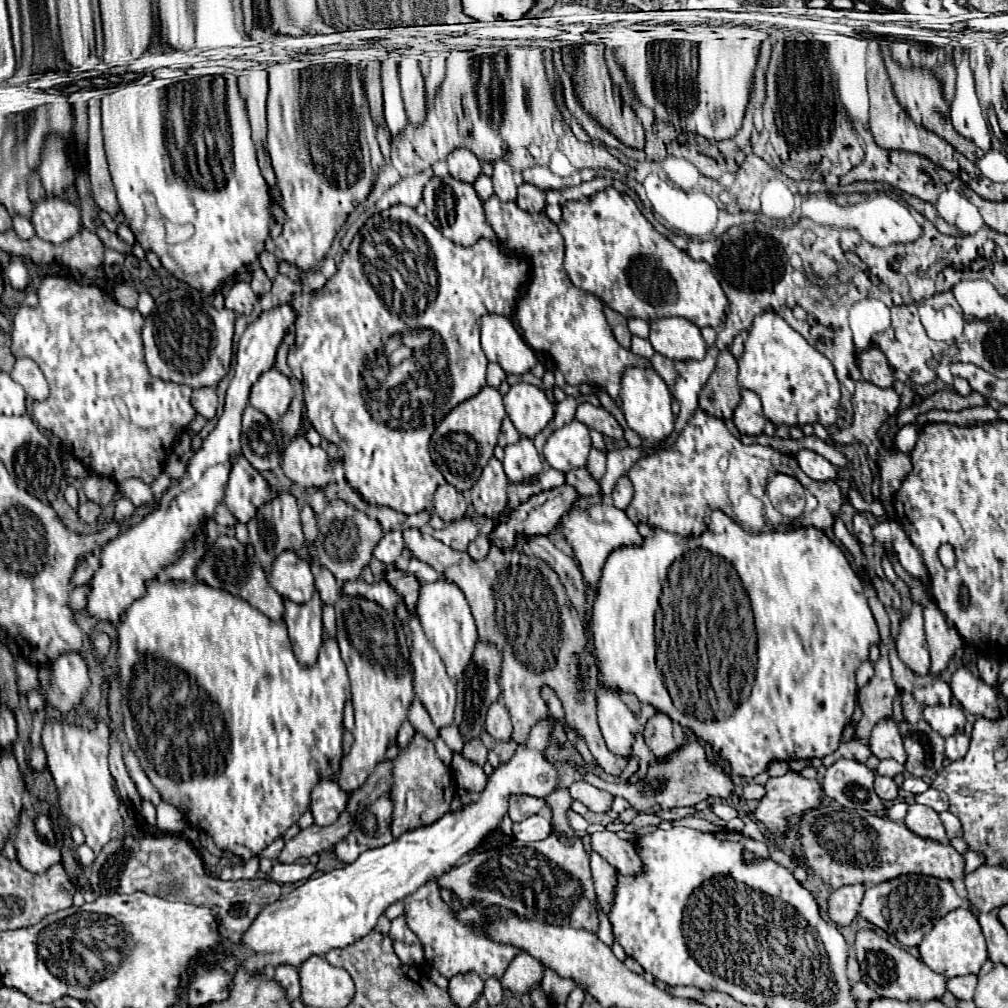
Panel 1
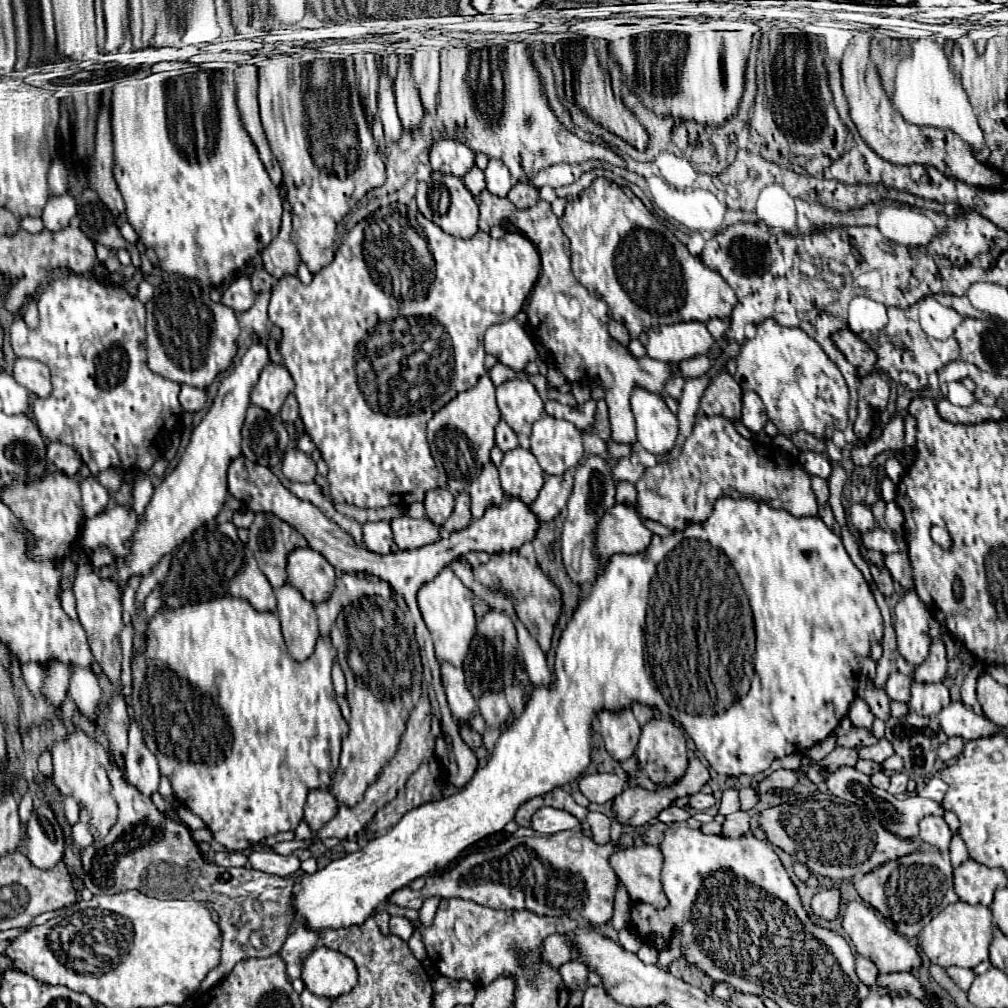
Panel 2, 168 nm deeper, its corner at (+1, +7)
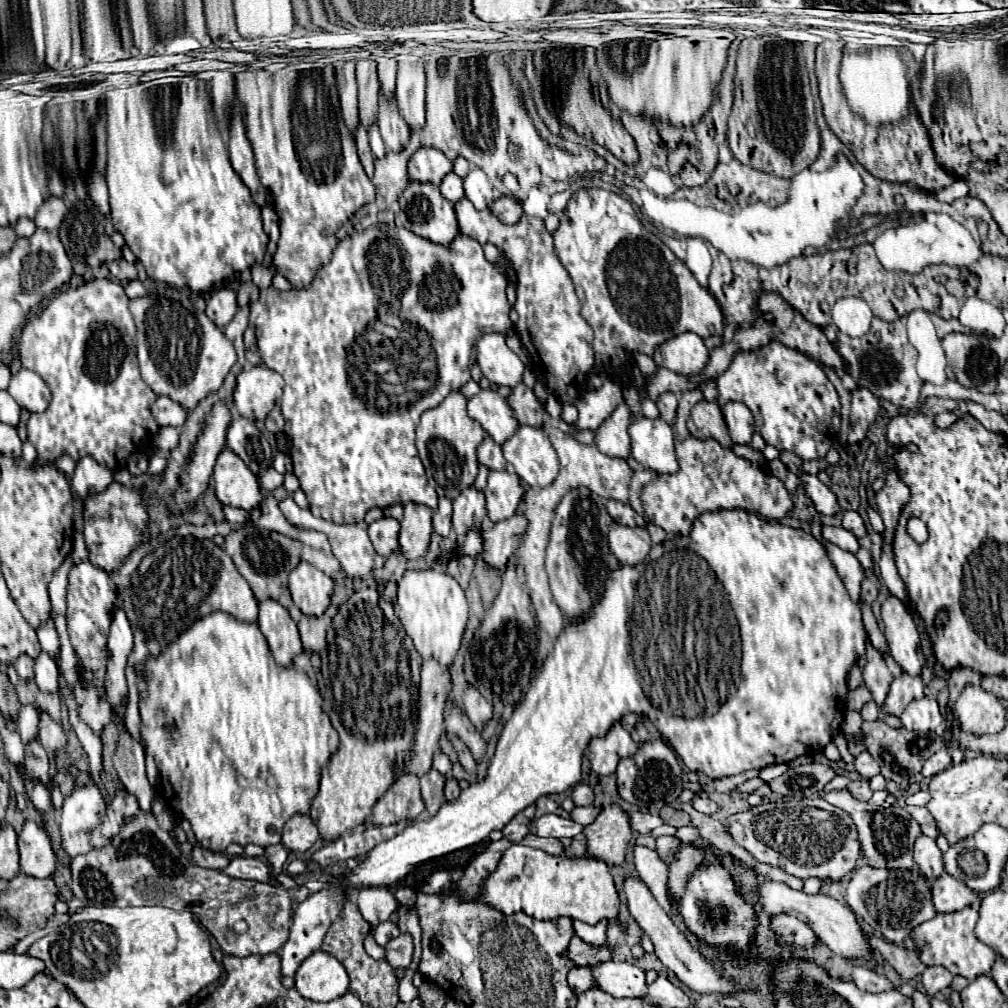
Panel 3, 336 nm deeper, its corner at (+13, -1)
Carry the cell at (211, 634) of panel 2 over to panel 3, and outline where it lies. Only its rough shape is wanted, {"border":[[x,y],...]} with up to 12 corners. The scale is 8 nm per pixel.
{"border":[[212,612],[140,732],[202,848],[280,844],[339,747],[305,651]]}

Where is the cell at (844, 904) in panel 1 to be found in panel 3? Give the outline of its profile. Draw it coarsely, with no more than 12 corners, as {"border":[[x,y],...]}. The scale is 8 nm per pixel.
{"border":[[778,914],[770,918],[784,946],[814,946],[816,934],[802,920]]}

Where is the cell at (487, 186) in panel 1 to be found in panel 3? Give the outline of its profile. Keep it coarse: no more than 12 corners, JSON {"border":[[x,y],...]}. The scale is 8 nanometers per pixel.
{"border":[[446,174],[440,192],[446,200],[458,202],[464,196],[462,178]]}

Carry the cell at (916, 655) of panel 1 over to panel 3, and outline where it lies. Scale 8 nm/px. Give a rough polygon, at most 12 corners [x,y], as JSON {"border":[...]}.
{"border":[[896,596],[882,602],[890,656],[918,676],[926,664],[920,634]]}

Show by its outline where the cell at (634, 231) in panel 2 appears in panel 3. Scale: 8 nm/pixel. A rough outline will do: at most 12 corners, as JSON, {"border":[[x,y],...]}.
{"border":[[572,194],[554,232],[604,374],[716,298],[626,198]]}

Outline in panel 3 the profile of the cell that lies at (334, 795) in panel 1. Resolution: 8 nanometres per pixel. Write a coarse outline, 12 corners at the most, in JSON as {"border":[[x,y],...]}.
{"border":[[294,816],[282,832],[288,852],[306,852],[318,840],[310,816]]}

